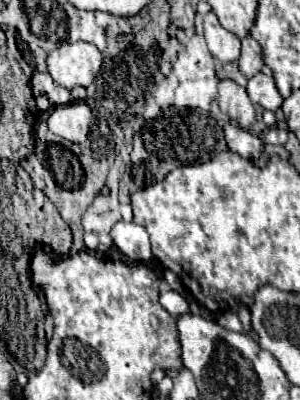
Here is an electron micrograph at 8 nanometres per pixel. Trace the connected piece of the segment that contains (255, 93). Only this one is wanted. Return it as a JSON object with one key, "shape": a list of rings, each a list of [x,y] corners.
{"shape":[[[263,72],[255,74],[249,84],[247,84],[247,94],[249,98],[263,106],[265,110],[277,110],[281,104],[283,104],[283,98],[281,98],[281,92],[277,90],[275,86],[275,80],[271,76],[265,76]]]}

